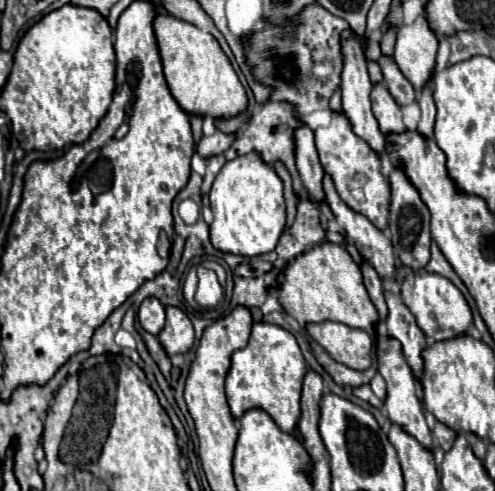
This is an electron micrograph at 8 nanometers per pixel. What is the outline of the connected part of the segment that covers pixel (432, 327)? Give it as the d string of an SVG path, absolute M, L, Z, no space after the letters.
M419 271L415 275L413 283L403 281L401 283L401 297L403 297L403 303L409 307L409 311L415 315L417 325L421 327L421 331L425 333L425 337L431 343L461 337L473 325L473 313L463 297L463 293L449 279L445 279L437 273Z

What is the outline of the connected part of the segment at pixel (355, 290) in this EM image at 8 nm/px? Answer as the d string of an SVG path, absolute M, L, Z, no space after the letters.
M323 241L311 247L309 251L301 253L285 269L283 283L271 289L271 295L279 299L285 313L291 315L301 327L331 319L331 321L345 323L349 327L357 327L369 333L373 339L377 339L377 323L379 323L377 309L371 303L369 293L363 285L359 265L351 259L351 255L343 245Z

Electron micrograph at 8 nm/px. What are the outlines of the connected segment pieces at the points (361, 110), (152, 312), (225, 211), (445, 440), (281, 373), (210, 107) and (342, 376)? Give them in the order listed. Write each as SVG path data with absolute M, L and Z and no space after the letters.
M345 29L341 33L341 53L343 53L343 71L341 71L341 93L343 93L343 111L347 115L347 119L351 121L353 125L353 131L365 139L371 149L375 149L377 153L385 153L385 137L377 125L377 119L373 117L373 111L371 111L371 101L369 101L369 93L371 93L371 79L369 79L369 73L367 73L367 59L365 59L365 53L363 53L363 47L361 47L361 41L359 37L353 33L353 29Z
M147 297L139 307L139 323L145 331L157 335L165 327L165 307L155 297Z
M257 153L229 161L215 177L209 199L215 215L209 225L209 237L215 249L241 257L257 257L277 245L285 227L283 183Z
M435 423L433 435L435 435L435 441L439 443L439 447L441 447L443 451L449 451L451 445L453 445L453 441L455 441L455 437L457 437L457 433L455 433L453 429L445 427L443 423Z
M263 321L255 323L247 347L231 355L231 367L225 377L225 395L231 415L239 419L249 409L263 409L285 433L293 433L299 421L299 399L305 371L307 363L301 349L287 329Z
M161 11L153 19L153 29L169 91L187 113L201 117L231 117L245 109L245 89L211 33Z
M315 349L313 355L315 355L315 359L319 361L319 365L321 365L321 367L333 377L333 381L335 381L337 385L341 385L341 387L345 387L345 385L349 385L349 387L367 385L367 383L375 377L375 373L377 373L377 359L373 361L373 365L371 365L369 369L365 369L365 371L355 371L355 369L349 369L347 365L339 363L339 361L335 361L335 359L333 359L329 353L325 353L323 349Z

